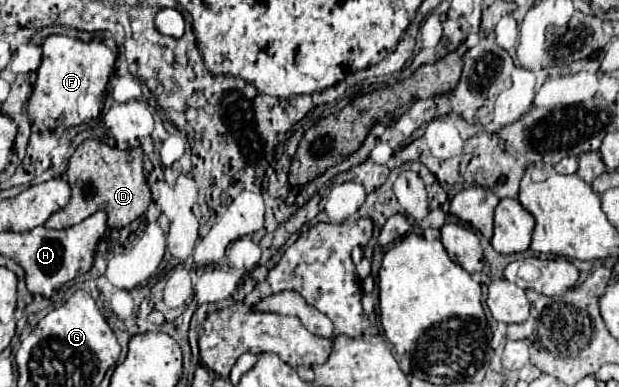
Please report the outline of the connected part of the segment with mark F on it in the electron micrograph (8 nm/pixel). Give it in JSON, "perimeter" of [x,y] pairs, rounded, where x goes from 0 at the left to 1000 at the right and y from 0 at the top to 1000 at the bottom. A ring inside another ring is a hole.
{"perimeter":[[[78,93],[68,114],[68,165],[61,207],[45,258],[45,300],[65,336],[87,336],[90,326],[123,326],[162,300],[174,196],[184,186],[189,134],[178,129],[166,106],[136,109],[113,93]]]}

